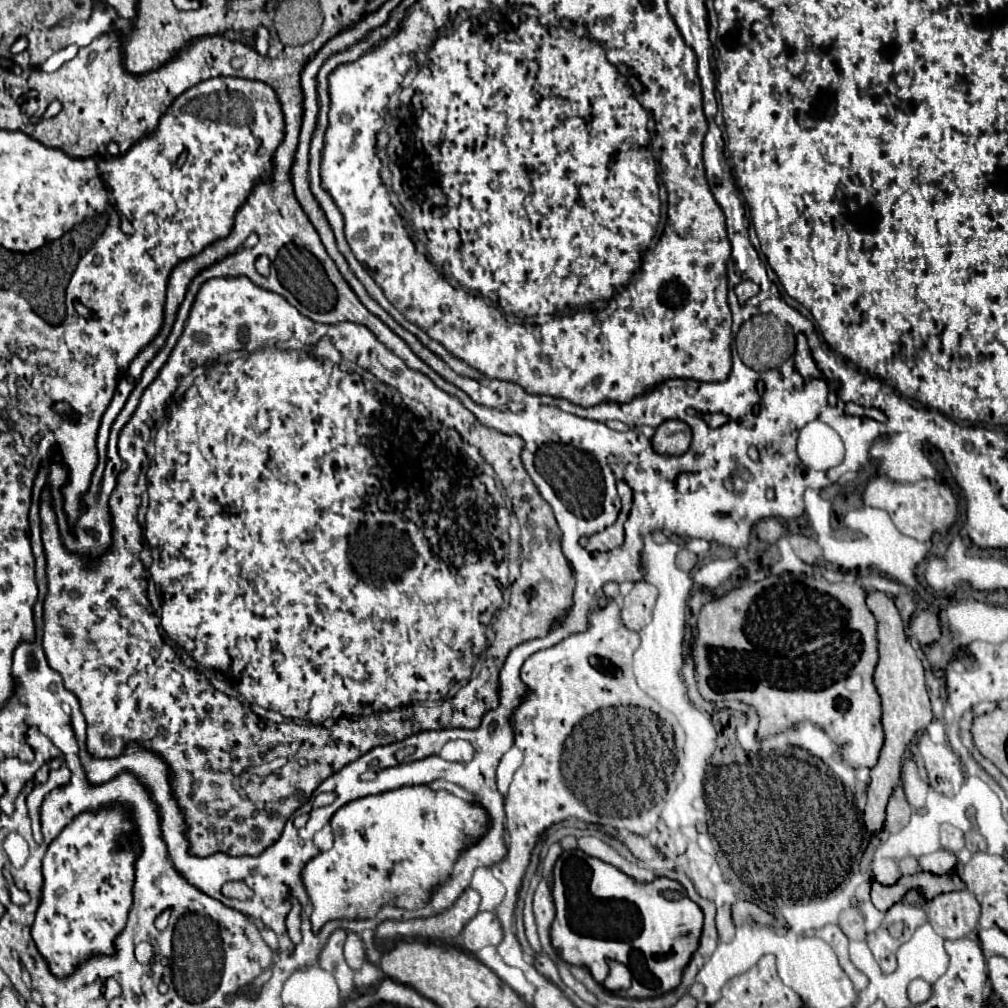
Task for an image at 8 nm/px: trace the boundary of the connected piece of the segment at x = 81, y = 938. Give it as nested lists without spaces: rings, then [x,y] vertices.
[[[111,804],[101,810],[81,812],[61,834],[49,844],[43,858],[43,894],[41,904],[35,914],[33,940],[39,954],[45,958],[49,970],[57,978],[67,978],[75,968],[99,954],[113,954],[117,934],[125,928],[127,914],[133,906],[133,878],[135,878],[135,860],[141,854],[141,840],[137,834],[137,824],[129,808]]]

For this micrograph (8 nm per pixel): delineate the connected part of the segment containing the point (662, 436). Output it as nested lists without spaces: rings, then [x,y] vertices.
[[[667,420],[655,428],[651,442],[659,454],[685,454],[691,446],[691,430],[685,422]]]

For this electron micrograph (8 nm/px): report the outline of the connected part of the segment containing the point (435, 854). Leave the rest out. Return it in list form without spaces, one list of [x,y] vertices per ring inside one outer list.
[[[405,786],[345,804],[331,818],[331,826],[337,830],[333,848],[311,858],[301,874],[313,904],[313,930],[319,932],[319,928],[333,918],[369,918],[383,904],[401,908],[423,906],[429,900],[431,888],[451,874],[461,850],[483,836],[487,822],[487,812],[481,806],[463,802],[449,792],[433,792],[429,786]]]

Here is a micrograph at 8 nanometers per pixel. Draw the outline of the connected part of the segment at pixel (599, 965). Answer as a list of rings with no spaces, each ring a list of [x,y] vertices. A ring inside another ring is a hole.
[[[581,850],[563,852],[555,862],[553,876],[553,898],[557,916],[551,930],[551,942],[561,960],[565,960],[567,964],[585,966],[599,984],[603,984],[609,976],[609,960],[625,964],[631,970],[631,988],[625,990],[627,998],[661,996],[679,984],[683,968],[687,966],[691,954],[697,950],[703,926],[701,908],[685,896],[685,890],[679,882],[673,882],[669,878],[655,878],[649,884],[639,884],[619,872],[615,866],[605,864],[599,858],[587,856]],[[665,892],[679,892],[679,898],[669,900],[665,898]]]

